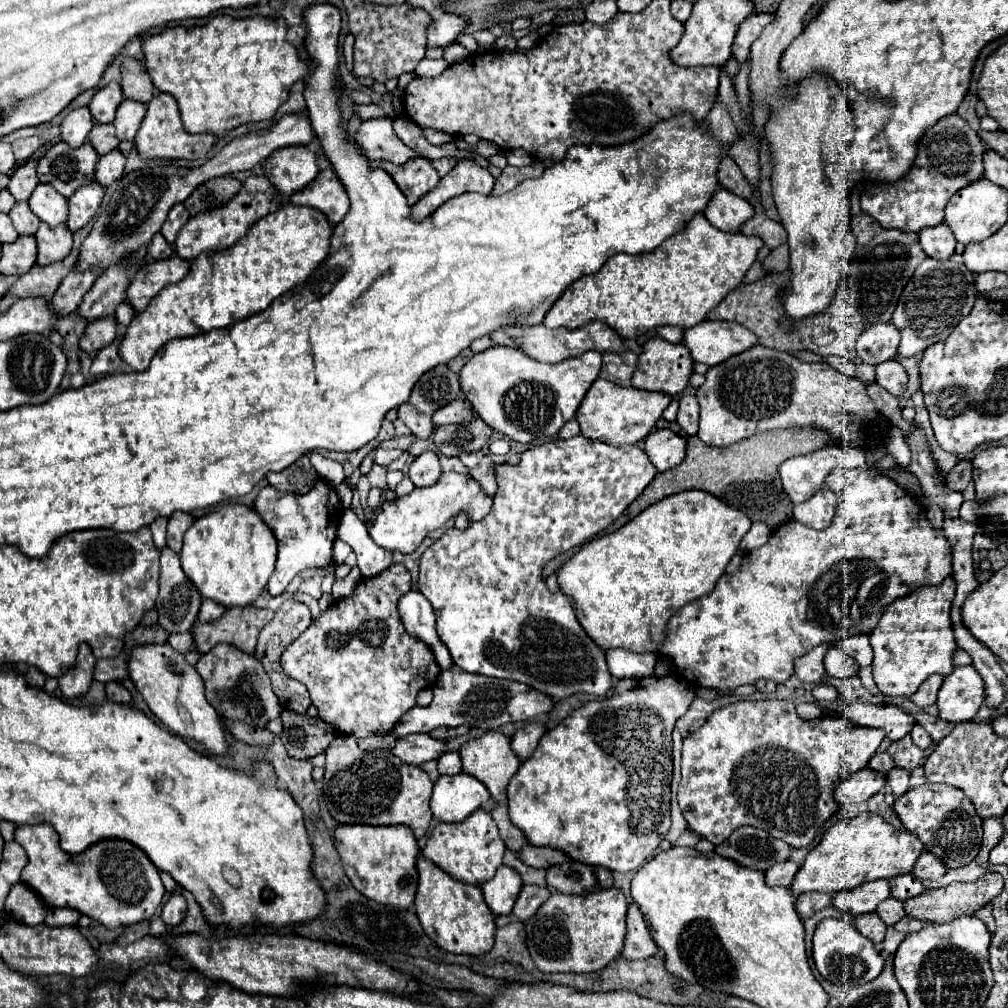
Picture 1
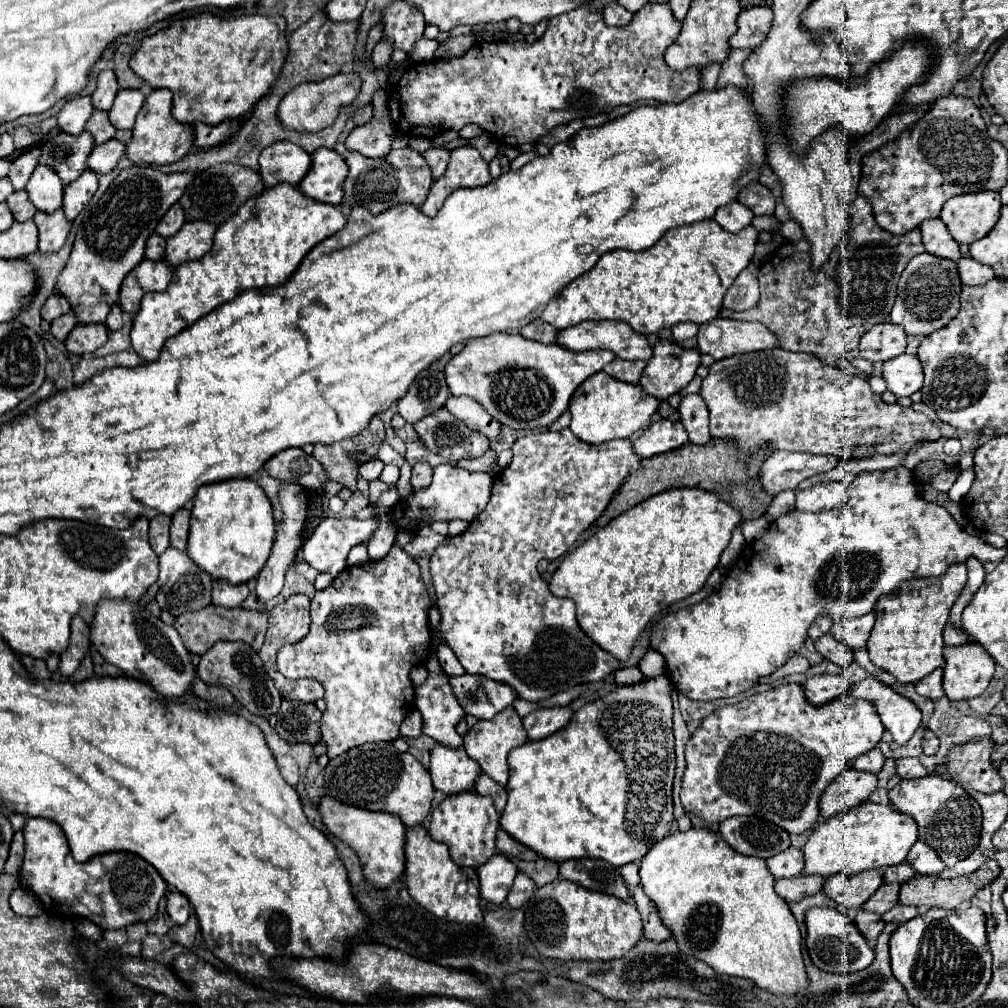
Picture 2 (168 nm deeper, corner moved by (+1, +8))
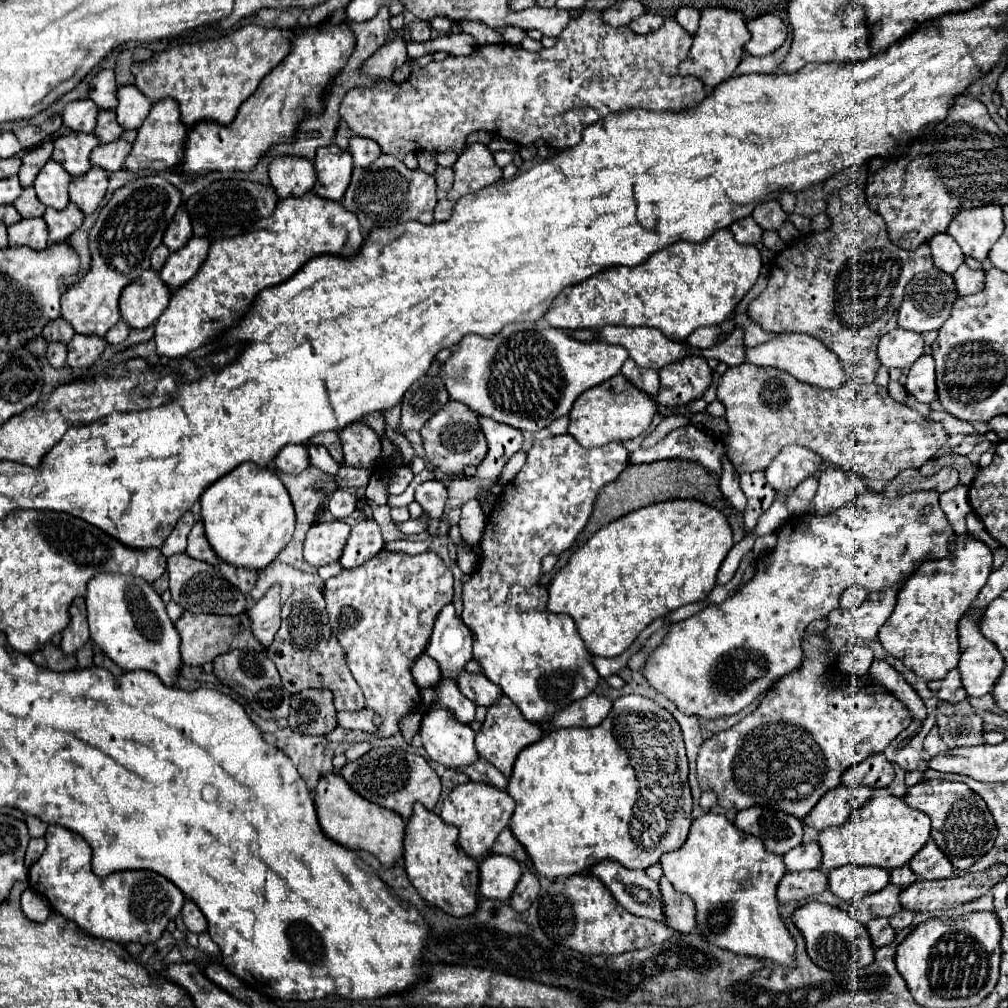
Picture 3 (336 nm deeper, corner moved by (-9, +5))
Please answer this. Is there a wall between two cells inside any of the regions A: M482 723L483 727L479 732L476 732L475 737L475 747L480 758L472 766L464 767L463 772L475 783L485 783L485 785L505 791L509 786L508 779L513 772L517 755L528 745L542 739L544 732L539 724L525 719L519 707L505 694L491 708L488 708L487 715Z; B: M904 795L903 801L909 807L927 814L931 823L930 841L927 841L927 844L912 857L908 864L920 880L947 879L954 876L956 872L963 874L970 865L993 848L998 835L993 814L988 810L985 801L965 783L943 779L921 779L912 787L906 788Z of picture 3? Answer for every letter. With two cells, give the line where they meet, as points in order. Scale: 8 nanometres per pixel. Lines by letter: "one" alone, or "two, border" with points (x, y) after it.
A: two, border (479, 758), (488, 761), (507, 780)
B: two, border (930, 840), (948, 858), (956, 871)

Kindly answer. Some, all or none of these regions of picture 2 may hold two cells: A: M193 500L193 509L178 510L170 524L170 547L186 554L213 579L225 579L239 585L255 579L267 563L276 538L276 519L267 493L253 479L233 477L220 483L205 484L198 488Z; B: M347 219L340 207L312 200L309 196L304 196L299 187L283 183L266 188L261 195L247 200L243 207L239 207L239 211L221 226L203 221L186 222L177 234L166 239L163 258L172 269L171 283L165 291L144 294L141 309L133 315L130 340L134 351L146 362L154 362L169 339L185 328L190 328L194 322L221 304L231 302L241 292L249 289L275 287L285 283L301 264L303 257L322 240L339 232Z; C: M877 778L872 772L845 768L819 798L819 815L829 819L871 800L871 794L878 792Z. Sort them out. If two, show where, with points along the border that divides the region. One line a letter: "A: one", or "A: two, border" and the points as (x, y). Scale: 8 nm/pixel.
A: two, border (190, 512), (188, 532), (186, 551)
B: two, border (217, 227), (212, 237), (212, 245), (209, 251), (196, 259), (184, 261), (172, 269)
C: one

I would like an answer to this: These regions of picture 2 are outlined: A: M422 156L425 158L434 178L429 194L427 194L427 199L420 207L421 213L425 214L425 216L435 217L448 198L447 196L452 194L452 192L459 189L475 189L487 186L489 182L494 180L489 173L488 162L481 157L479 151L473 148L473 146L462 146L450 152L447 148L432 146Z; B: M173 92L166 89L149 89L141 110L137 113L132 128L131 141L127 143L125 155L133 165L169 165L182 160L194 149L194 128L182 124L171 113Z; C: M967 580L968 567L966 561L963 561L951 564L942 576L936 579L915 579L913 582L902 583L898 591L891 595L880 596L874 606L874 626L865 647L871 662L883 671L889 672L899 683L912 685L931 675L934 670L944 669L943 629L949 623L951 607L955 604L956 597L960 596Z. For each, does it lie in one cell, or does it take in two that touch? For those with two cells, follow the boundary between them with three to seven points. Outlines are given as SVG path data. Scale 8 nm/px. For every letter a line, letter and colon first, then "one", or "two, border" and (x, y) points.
A: two, border (450, 152), (444, 171), (434, 181)
B: one
C: one

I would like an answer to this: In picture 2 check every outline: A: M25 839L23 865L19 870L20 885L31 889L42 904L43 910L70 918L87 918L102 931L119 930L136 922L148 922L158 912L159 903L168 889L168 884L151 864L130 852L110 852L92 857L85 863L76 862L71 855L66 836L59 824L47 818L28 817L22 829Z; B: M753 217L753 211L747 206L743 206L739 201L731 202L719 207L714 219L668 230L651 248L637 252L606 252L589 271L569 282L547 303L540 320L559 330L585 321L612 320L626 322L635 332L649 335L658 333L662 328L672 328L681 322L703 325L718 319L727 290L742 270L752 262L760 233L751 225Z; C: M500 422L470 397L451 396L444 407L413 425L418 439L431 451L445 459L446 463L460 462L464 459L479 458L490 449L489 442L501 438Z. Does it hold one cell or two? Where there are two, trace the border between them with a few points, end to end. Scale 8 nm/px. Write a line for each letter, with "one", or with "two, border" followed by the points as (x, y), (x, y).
A: one
B: two, border (714, 218), (720, 226), (733, 233), (750, 225)
C: two, border (443, 407), (458, 417), (469, 428), (480, 432), (489, 441)

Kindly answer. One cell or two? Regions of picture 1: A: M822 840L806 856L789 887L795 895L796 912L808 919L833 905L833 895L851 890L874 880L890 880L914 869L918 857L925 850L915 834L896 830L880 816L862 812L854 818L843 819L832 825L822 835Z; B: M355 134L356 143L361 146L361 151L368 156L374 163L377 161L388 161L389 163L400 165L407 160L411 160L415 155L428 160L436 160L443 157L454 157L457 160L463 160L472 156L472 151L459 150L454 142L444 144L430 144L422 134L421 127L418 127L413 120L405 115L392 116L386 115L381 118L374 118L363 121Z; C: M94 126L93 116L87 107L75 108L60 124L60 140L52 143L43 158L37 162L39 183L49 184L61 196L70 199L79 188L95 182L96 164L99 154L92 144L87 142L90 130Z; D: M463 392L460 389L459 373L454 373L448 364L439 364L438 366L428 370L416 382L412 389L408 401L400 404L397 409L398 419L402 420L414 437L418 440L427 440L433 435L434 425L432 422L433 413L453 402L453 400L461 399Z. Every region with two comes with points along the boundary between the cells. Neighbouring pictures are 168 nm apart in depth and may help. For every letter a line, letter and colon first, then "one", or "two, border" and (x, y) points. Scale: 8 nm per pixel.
A: two, border (833, 894), (826, 891), (807, 891), (797, 895)
B: two, border (393, 118), (393, 131), (415, 154)
C: two, border (60, 140), (65, 141), (72, 147), (78, 147), (86, 142)
D: one

